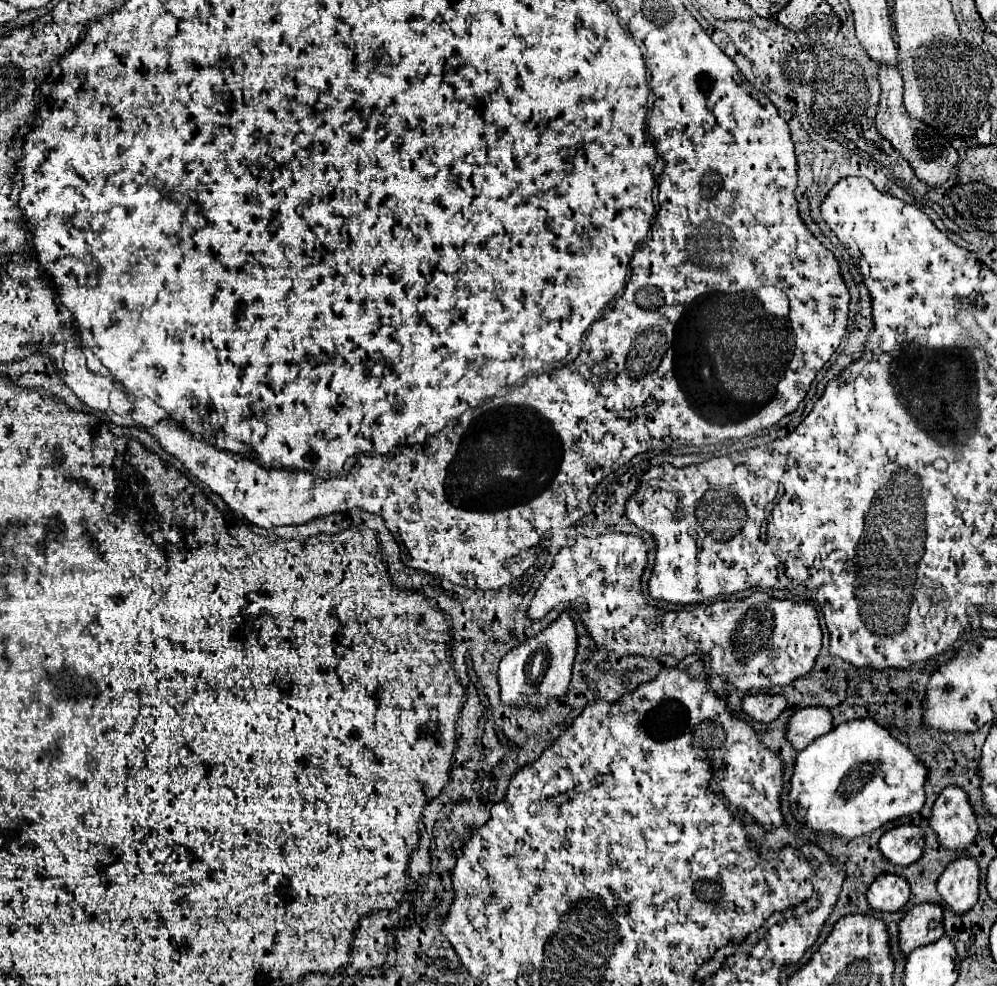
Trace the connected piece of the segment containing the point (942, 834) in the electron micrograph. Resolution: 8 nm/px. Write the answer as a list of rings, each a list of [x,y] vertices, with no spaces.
[[[948,786],[940,792],[940,796],[936,798],[934,802],[934,808],[932,808],[932,818],[930,818],[930,826],[936,830],[938,834],[938,840],[944,848],[948,850],[966,850],[974,838],[976,838],[976,832],[978,832],[978,822],[976,822],[976,814],[970,806],[970,800],[968,800],[968,794],[960,788],[960,786]]]

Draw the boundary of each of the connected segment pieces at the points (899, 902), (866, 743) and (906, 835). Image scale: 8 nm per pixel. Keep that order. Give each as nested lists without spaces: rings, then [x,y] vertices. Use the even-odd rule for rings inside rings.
[[[880,874],[868,890],[868,902],[876,912],[898,912],[908,898],[910,884],[898,874]]]
[[[858,718],[836,726],[798,754],[790,780],[790,802],[796,806],[794,816],[802,818],[814,832],[830,832],[852,840],[866,832],[874,832],[900,816],[920,812],[926,802],[926,774],[926,764],[910,748],[902,746],[902,742],[898,742],[884,726],[874,718]]]
[[[904,824],[888,830],[880,838],[880,850],[888,858],[888,862],[896,866],[908,866],[922,856],[924,850],[924,834],[920,826]]]

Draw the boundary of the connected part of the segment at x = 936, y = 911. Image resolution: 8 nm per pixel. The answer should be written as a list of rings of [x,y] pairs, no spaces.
[[[922,902],[906,912],[900,922],[900,948],[904,954],[910,954],[914,948],[932,944],[944,934],[944,912],[940,904]]]

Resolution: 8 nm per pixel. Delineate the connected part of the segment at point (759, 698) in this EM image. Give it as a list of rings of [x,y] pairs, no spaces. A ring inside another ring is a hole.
[[[764,690],[752,692],[742,700],[742,710],[760,722],[776,720],[786,708],[788,708],[788,702],[782,694],[768,694]]]

